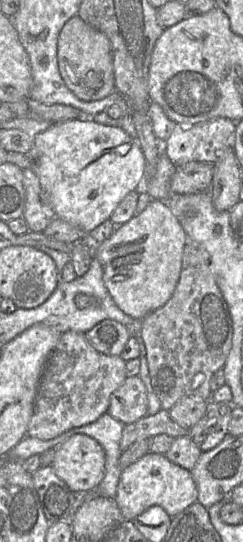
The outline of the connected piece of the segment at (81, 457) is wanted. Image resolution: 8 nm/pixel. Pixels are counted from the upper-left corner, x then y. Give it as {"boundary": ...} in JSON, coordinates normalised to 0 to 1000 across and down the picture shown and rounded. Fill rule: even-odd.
{"boundary":[[[309,801],[235,823],[206,860],[300,908],[395,900],[432,876],[432,832],[399,812]]]}

